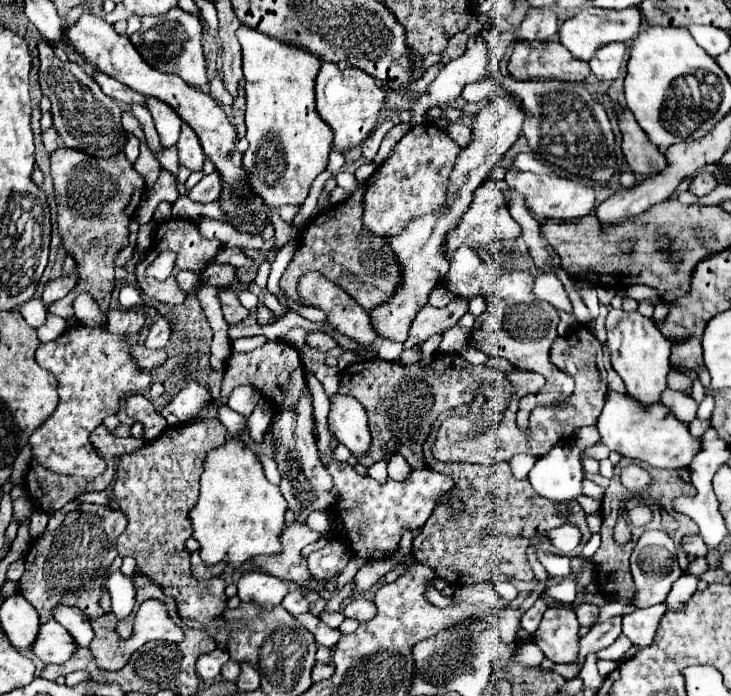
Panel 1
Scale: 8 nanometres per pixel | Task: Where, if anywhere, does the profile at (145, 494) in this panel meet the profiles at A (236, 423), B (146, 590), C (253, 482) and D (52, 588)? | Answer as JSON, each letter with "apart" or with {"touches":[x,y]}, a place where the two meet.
{"A":{"touches":[224,426]},"B":{"touches":[149,578]},"C":{"touches":[199,486]},"D":{"touches":[123,530]}}

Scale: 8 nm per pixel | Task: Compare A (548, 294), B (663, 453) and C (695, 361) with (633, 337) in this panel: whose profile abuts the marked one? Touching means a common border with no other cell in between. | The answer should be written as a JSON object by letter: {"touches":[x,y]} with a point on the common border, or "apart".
{"A":"apart","B":{"touches":[641,403]},"C":{"touches":[670,354]}}

